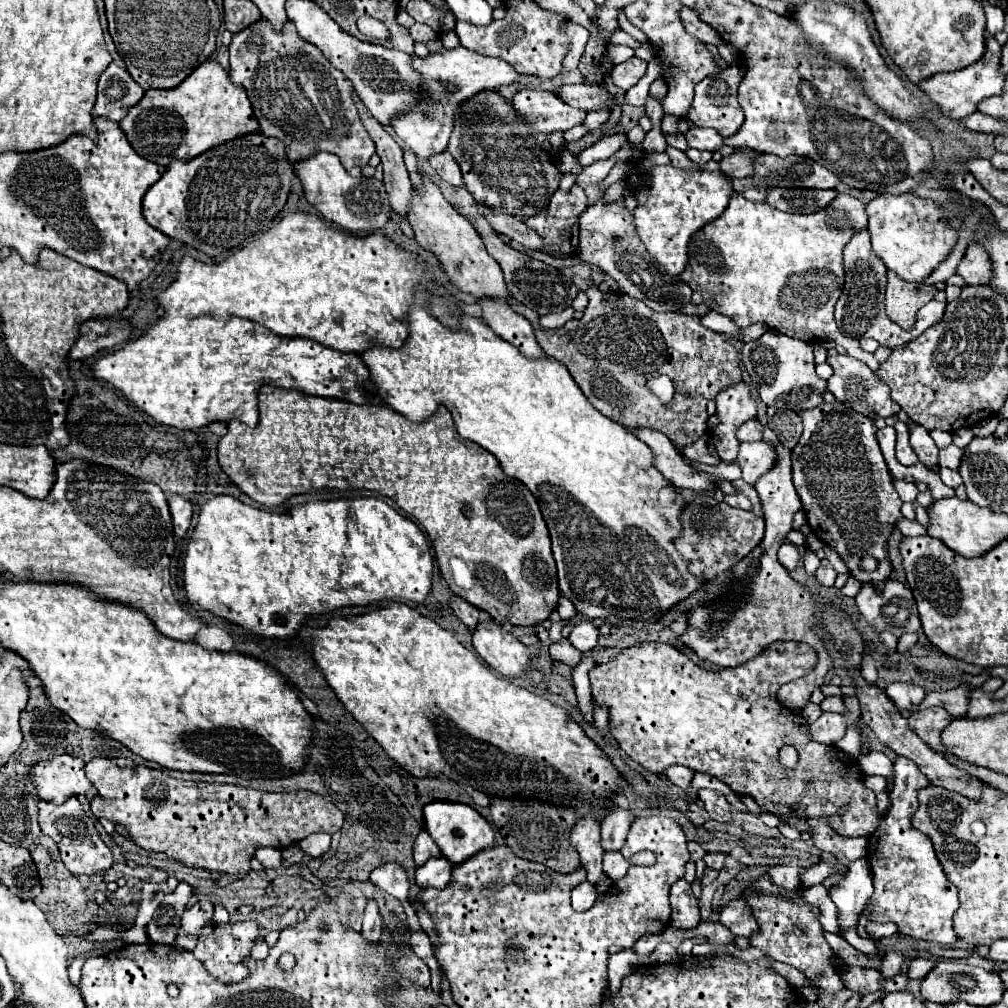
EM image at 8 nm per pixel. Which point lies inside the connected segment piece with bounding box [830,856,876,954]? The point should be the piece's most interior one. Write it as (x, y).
(850, 895)

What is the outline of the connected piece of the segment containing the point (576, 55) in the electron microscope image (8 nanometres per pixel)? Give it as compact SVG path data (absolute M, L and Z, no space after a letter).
M572 20L564 22L562 30L564 30L566 38L570 40L570 50L568 50L566 58L564 58L564 70L574 70L578 66L578 60L580 60L580 56L584 52L584 44L588 42L590 34L588 34L588 30L584 26L574 24Z

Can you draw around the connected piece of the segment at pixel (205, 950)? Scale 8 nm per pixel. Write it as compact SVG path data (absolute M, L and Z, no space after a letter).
M244 920L244 922L234 922L234 924L208 924L200 930L198 936L198 944L192 950L192 954L204 964L204 968L220 982L226 984L234 984L234 982L242 982L248 978L250 970L242 964L242 958L250 956L250 948L254 944L254 940L260 934L260 924L256 920Z

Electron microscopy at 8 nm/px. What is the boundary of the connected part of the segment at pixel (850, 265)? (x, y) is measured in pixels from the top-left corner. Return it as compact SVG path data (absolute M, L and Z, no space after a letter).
M868 230L856 234L844 248L844 268L846 268L846 284L842 290L842 296L836 304L836 322L838 328L842 330L844 336L850 338L874 338L878 340L882 346L888 348L900 348L910 344L914 338L918 338L926 328L938 324L944 316L944 306L942 302L928 302L922 312L918 312L916 316L916 324L910 330L900 328L898 324L894 324L886 312L884 312L884 290L886 290L886 266L884 262L872 252L870 246L870 234Z

